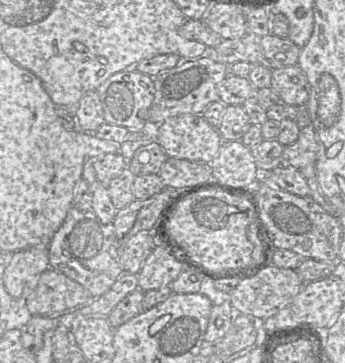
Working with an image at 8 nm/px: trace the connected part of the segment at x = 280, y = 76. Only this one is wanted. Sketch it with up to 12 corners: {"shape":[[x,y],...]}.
{"shape":[[298,65],[274,69],[270,87],[287,105],[306,105],[310,85]]}

